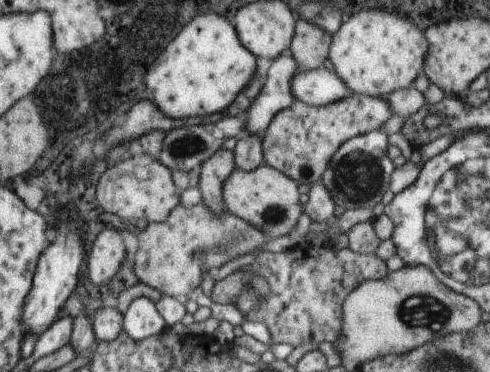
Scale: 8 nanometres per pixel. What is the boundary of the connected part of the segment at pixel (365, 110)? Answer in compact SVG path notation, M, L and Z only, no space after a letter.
M353 93L325 106L311 106L297 100L279 111L269 123L265 135L266 164L285 172L298 183L320 182L332 157L341 145L353 137L380 130L392 117L386 97Z

